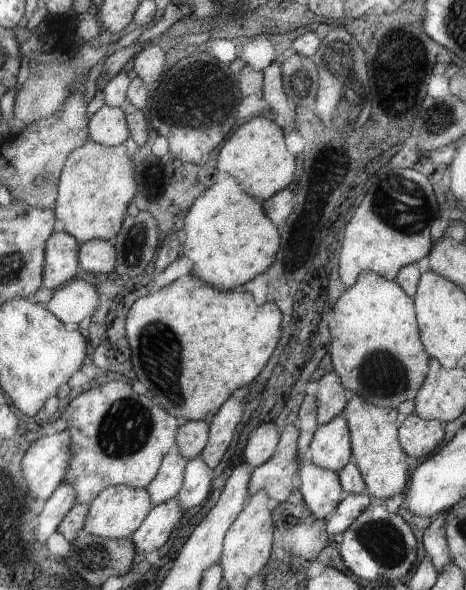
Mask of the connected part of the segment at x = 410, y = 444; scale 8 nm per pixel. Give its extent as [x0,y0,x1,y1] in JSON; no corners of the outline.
[399,414,443,458]

